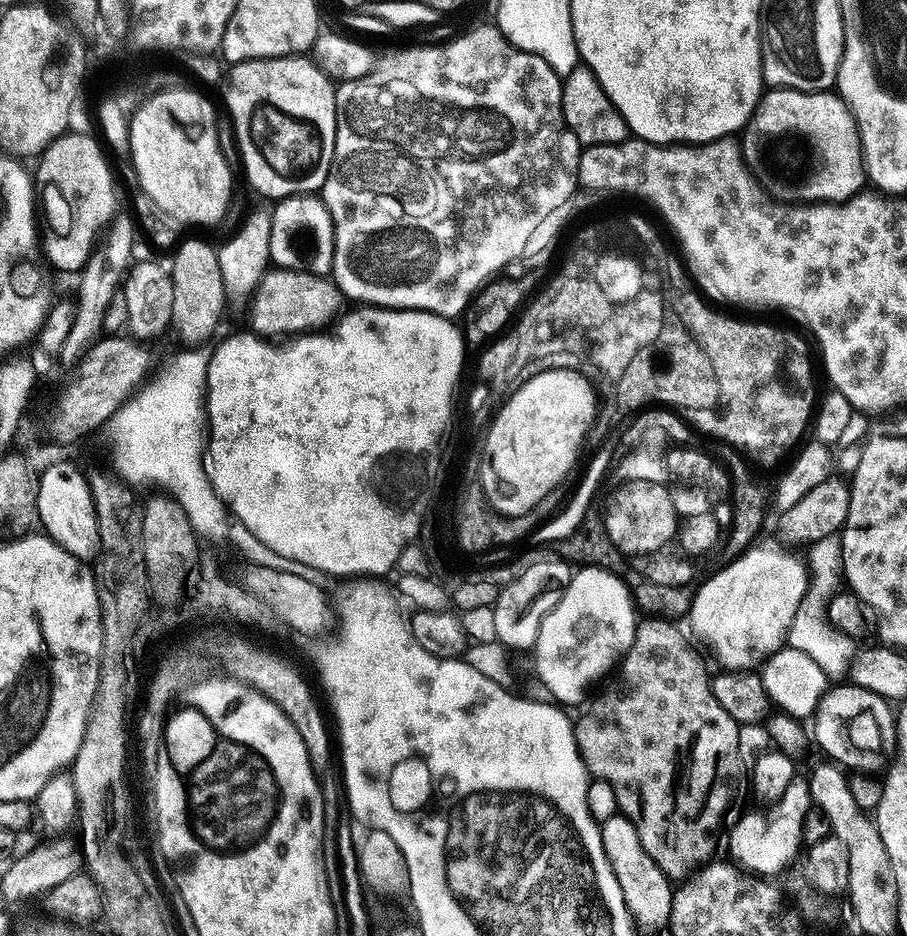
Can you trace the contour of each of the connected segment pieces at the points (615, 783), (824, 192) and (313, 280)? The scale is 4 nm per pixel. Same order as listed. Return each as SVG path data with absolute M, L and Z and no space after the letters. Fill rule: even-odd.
M648 618L637 627L636 637L628 652L622 657L618 664L620 673L616 676L616 681L589 706L584 712L584 717L575 721L576 745L580 750L580 756L584 759L589 773L600 780L605 780L612 787L612 796L616 799L616 804L621 813L631 820L638 830L638 836L642 846L669 881L680 882L693 875L697 870L703 868L717 854L716 835L720 832L720 823L724 820L724 815L728 812L728 807L732 804L732 799L736 796L736 791L740 788L740 779L745 779L746 763L739 754L738 744L739 730L741 725L736 723L722 706L718 706L718 698L714 698L712 693L712 681L710 672L704 669L704 664L700 661L698 653L688 646L688 640L676 629L677 625L671 620L657 620Z
M832 90L765 91L742 129L742 147L748 169L760 187L781 204L839 204L857 195L866 184L856 120Z
M273 267L264 273L250 297L250 328L253 333L265 338L280 338L285 334L311 334L331 325L341 315L340 300L342 293L331 279L309 272Z

